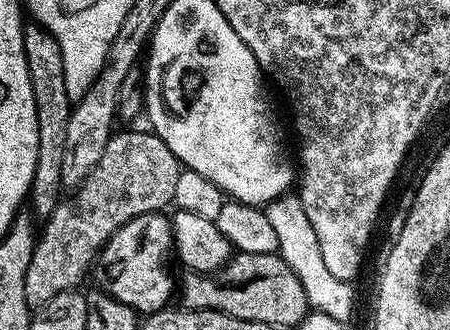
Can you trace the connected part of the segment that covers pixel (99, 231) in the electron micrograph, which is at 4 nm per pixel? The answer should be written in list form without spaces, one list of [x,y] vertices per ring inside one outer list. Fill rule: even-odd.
[[[123,128],[123,131],[112,133],[109,144],[105,144],[105,152],[101,156],[101,160],[97,160],[97,164],[93,168],[93,172],[89,172],[87,179],[82,182],[81,185],[74,191],[75,194],[71,199],[68,197],[66,200],[60,201],[59,207],[51,213],[50,217],[45,220],[45,223],[42,225],[41,233],[38,235],[37,241],[35,243],[35,251],[33,252],[33,260],[29,260],[29,272],[25,272],[25,300],[27,305],[34,308],[45,304],[49,300],[53,300],[53,296],[57,296],[57,292],[62,290],[73,290],[79,287],[82,287],[84,284],[83,277],[87,273],[92,273],[93,267],[96,265],[99,252],[103,249],[103,245],[116,234],[123,225],[126,224],[129,220],[133,220],[137,216],[142,214],[153,214],[159,211],[162,211],[163,206],[171,206],[174,203],[175,197],[173,192],[177,189],[177,176],[181,169],[181,164],[173,156],[173,152],[169,152],[169,148],[166,144],[163,143],[160,138],[154,134],[154,132],[148,132],[146,129],[143,130],[133,130],[137,128]]]

